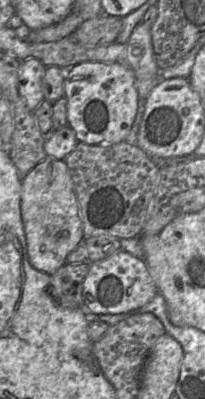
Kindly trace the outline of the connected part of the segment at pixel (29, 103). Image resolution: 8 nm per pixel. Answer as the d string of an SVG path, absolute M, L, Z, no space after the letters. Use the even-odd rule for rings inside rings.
M28 58L20 62L18 89L27 108L34 110L44 100L42 79L46 66L36 58Z

